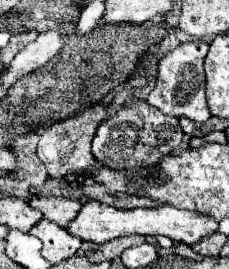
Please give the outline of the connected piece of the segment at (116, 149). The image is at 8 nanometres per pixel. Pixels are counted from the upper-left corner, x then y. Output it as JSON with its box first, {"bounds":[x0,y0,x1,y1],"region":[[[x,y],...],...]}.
{"bounds":[92,98,184,170],"region":[[[132,98],[120,110],[116,110],[116,114],[112,114],[106,122],[98,126],[96,136],[92,140],[92,154],[96,160],[100,160],[112,170],[126,170],[138,164],[150,166],[162,154],[172,152],[180,146],[184,132],[178,126],[180,126],[178,118],[162,114],[158,108],[150,106],[146,100]]]}

